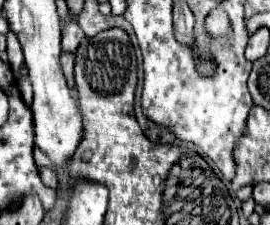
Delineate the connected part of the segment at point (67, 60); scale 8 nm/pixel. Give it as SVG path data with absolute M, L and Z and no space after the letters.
M62 52L62 70L66 76L66 84L70 86L70 92L74 92L74 54Z

